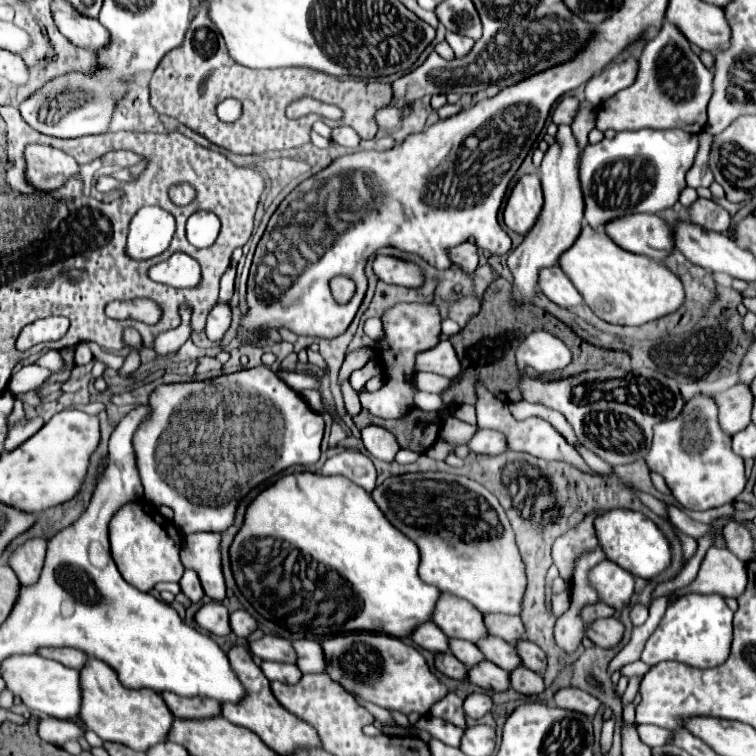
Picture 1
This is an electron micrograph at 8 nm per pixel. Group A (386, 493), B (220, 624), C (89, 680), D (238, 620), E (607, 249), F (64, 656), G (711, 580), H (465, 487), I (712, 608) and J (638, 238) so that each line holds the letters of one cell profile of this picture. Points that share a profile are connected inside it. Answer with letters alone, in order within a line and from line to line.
A H
B
C
D
E
F
G
I
J

